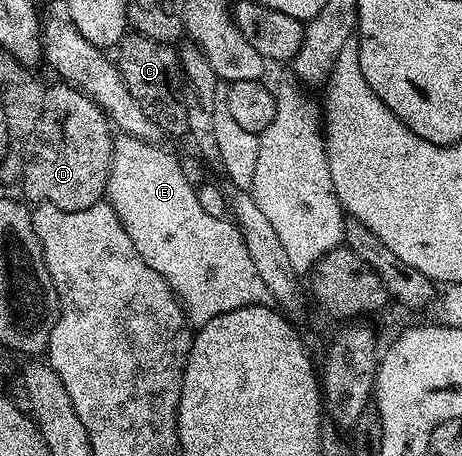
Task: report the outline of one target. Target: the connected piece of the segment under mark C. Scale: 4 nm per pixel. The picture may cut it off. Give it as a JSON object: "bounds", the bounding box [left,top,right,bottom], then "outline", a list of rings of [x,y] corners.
{"bounds":[115,32,188,134],"outline":[[[126,32],[121,44],[116,46],[115,64],[121,72],[123,83],[139,103],[143,115],[151,119],[151,123],[158,130],[165,133],[188,134],[188,111],[183,96],[183,78],[178,64],[178,50],[160,41],[152,41],[142,33]]]}

